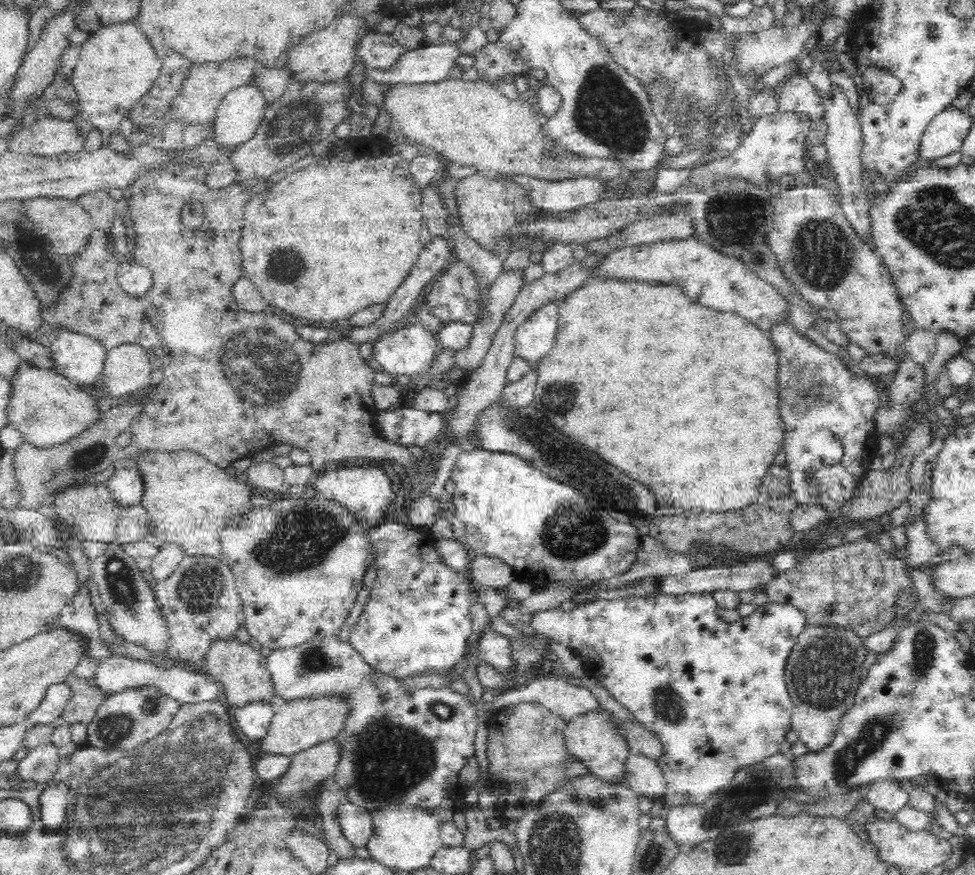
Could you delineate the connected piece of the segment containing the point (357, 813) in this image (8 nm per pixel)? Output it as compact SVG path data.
M345 800L339 806L339 823L353 847L366 847L374 832L374 819L369 808Z

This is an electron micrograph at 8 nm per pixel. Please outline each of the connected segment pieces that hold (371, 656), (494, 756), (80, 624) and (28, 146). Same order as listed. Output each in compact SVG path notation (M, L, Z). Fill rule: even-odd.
M390 520L369 526L368 530L372 545L376 547L378 576L363 613L350 631L349 641L368 665L394 678L402 680L439 674L443 678L457 679L459 674L455 673L467 656L468 638L474 624L470 612L469 575L450 570L442 562L434 546L435 537L426 533L424 527L406 526Z
M523 702L505 706L491 714L488 726L486 756L489 762L488 790L494 795L501 822L522 820L530 810L540 808L548 794L554 794L561 785L578 777L586 777L588 767L573 757L565 747L564 730L567 722L561 716L537 702Z
M91 583L79 584L73 602L66 605L61 613L61 627L76 631L88 637L89 656L103 661L110 657L108 647L99 637L100 626L97 616L97 598Z
M43 118L18 132L8 143L8 151L15 154L46 157L83 150L86 137L72 121Z

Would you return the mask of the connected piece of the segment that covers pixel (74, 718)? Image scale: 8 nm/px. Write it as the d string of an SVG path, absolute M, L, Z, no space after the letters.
M70 674L63 682L72 691L69 703L61 716L64 722L68 725L75 724L76 722L90 724L98 707L105 701L108 695L107 692L98 685L96 677L84 678Z

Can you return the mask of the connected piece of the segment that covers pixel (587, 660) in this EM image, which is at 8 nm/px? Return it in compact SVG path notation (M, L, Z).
M712 593L662 594L645 598L637 597L629 600L598 600L589 604L576 606L570 612L558 607L550 610L536 611L530 614L530 625L536 632L553 638L571 650L577 651L582 659L583 668L604 686L614 700L626 707L626 710L636 718L638 723L655 736L662 745L662 754L657 758L664 771L667 787L662 798L670 806L686 804L702 804L706 802L719 788L727 785L732 777L745 766L762 762L773 754L780 753L781 744L786 741L786 734L791 730L792 701L785 683L785 666L790 652L795 648L799 636L807 628L806 614L798 607L788 603L768 602L757 606L756 611L748 617L741 617L736 622L724 622L717 614L718 604Z

